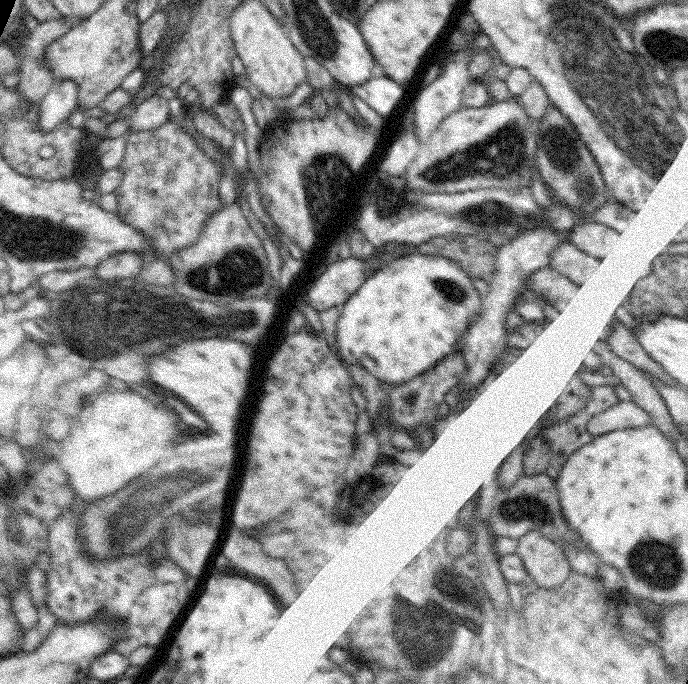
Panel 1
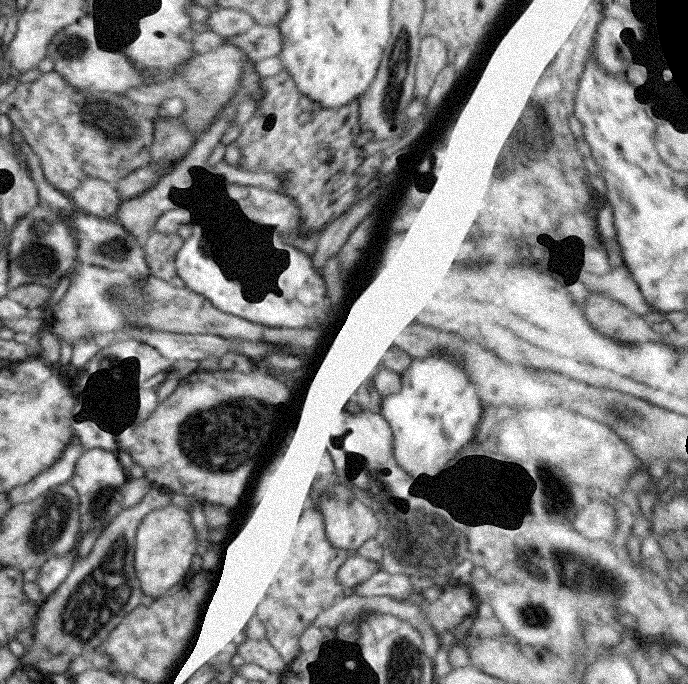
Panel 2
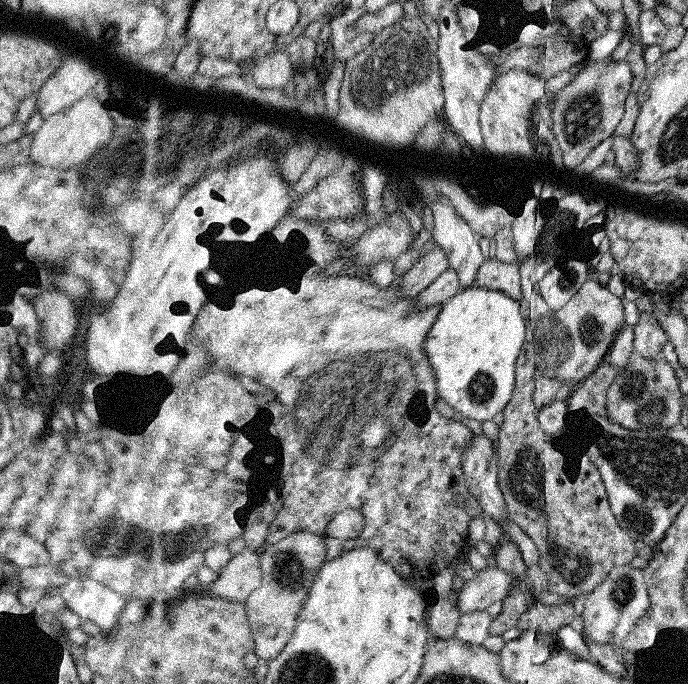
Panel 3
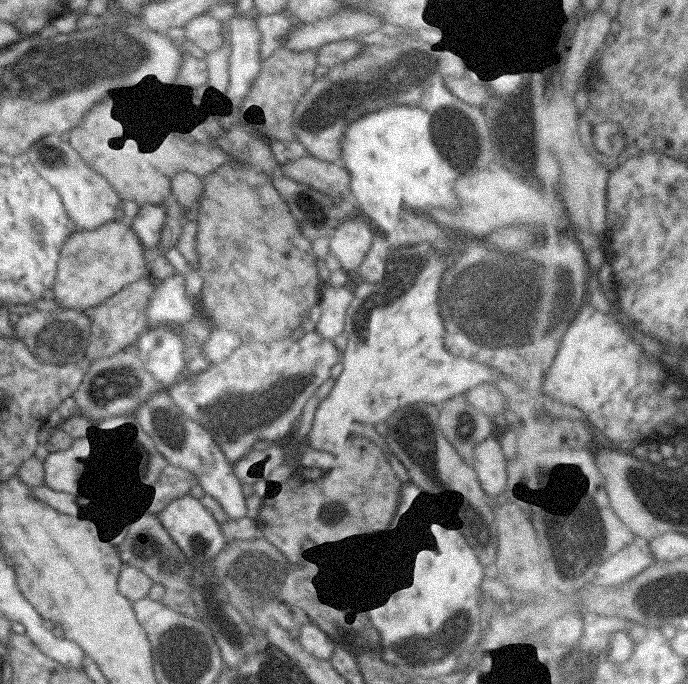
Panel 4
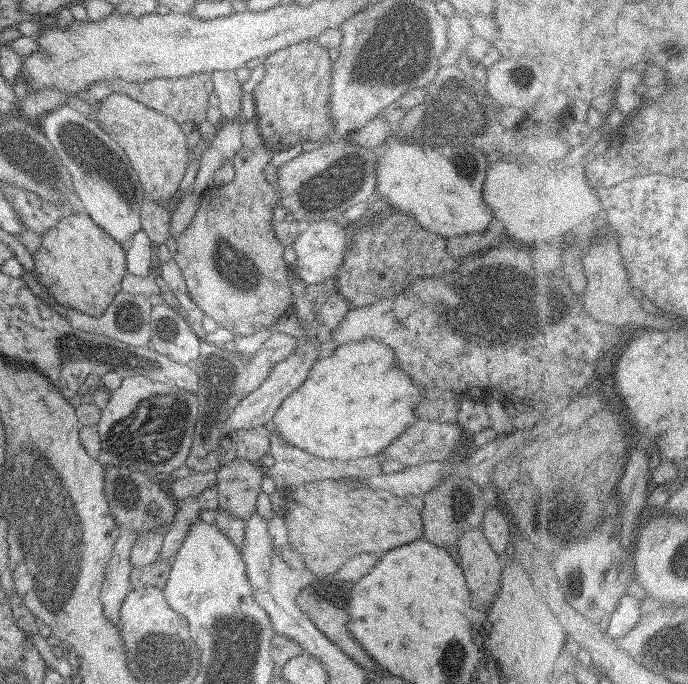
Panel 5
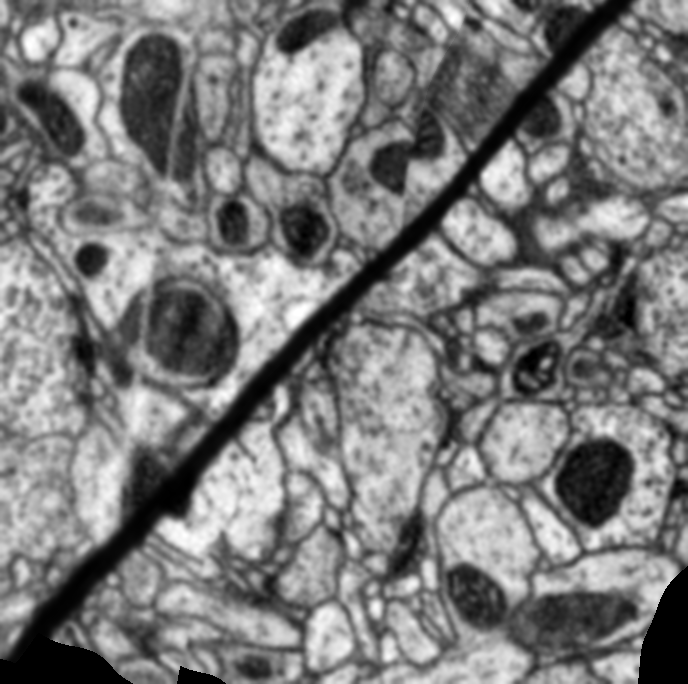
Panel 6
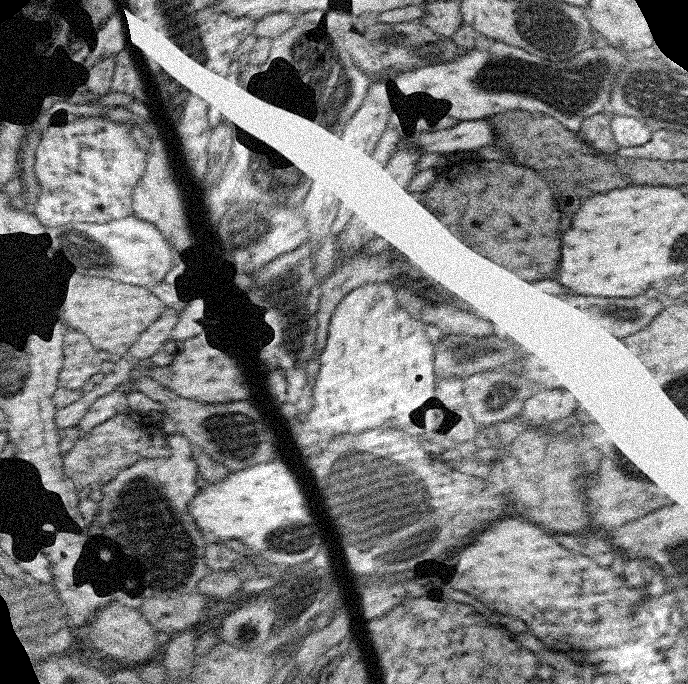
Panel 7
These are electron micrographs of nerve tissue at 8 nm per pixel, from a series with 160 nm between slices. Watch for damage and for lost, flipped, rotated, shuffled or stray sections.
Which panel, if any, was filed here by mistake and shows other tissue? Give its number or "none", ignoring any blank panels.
none

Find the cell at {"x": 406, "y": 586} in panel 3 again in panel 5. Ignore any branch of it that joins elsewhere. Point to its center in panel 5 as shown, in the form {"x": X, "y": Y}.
{"x": 419, "y": 618}

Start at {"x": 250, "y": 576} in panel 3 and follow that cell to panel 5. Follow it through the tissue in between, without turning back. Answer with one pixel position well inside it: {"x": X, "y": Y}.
{"x": 482, "y": 569}

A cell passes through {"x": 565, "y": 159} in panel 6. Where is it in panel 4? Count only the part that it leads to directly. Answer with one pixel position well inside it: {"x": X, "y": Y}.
{"x": 175, "y": 482}

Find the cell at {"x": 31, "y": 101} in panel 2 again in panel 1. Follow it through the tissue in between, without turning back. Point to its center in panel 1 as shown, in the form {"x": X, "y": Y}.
{"x": 667, "y": 291}

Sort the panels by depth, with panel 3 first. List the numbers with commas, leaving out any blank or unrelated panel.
3, 2, 1, 5, 7, 4, 6

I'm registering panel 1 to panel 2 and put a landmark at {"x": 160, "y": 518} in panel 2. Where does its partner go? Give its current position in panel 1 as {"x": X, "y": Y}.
{"x": 294, "y": 71}

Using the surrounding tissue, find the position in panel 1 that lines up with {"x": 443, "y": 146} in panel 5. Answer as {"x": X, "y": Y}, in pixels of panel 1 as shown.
{"x": 149, "y": 340}

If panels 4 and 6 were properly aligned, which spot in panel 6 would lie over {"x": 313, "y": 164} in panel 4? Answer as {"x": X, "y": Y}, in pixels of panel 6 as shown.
{"x": 306, "y": 478}

